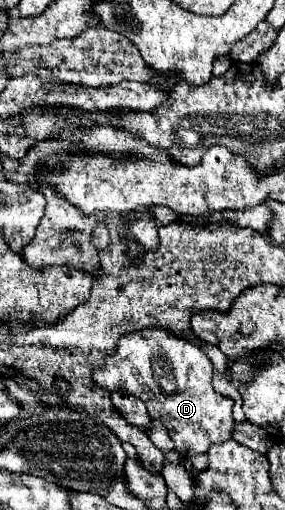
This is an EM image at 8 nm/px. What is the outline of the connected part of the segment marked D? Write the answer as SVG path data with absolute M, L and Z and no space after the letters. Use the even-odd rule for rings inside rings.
M147 327L123 335L117 347L105 357L105 365L93 367L91 373L101 389L125 389L143 399L151 419L157 419L167 427L169 437L183 459L203 455L213 443L225 443L231 439L235 425L231 415L233 401L213 389L211 359L197 345L173 331Z

